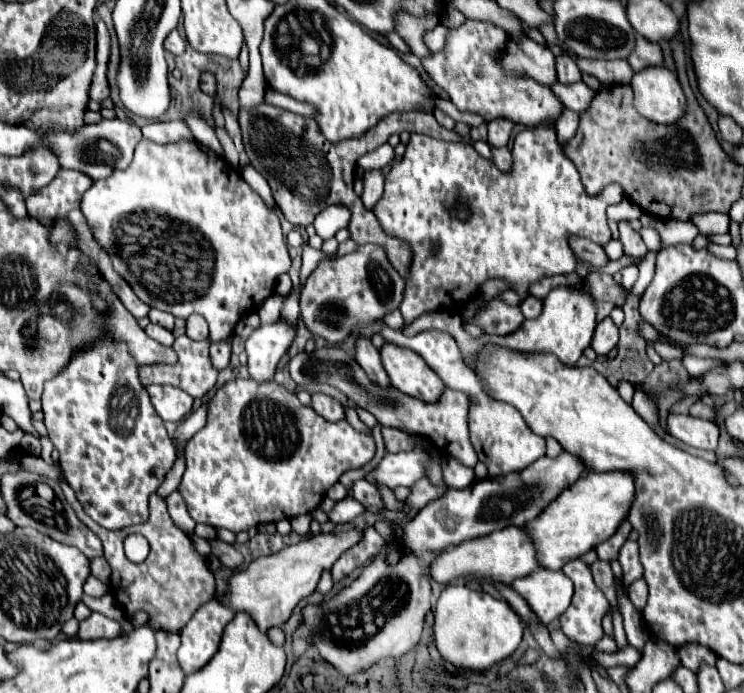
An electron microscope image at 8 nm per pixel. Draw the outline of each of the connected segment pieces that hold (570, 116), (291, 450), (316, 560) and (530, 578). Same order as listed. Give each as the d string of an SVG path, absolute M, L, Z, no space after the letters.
M569 109L565 110L556 121L557 140L561 147L575 135L579 124L579 115Z
M237 377L217 391L209 403L207 425L189 439L187 469L177 491L183 495L187 511L197 523L241 533L255 525L311 513L321 505L327 489L339 481L343 471L363 467L373 457L375 441L371 435L355 431L347 421L331 423L323 419L313 407L301 405L295 393L275 381L253 383L253 379Z
M357 531L317 533L313 537L301 539L295 545L283 547L273 555L257 557L245 569L239 569L229 577L227 591L223 595L217 595L217 599L233 613L243 611L251 615L251 619L255 619L255 625L263 633L269 627L281 627L289 619L293 607L315 591L321 571L331 569L333 563L339 559L339 555L349 547L353 547L359 539L361 533Z
M537 569L525 577L515 579L509 587L515 587L527 603L531 603L531 611L539 615L539 621L545 625L557 619L571 603L573 583L561 571Z

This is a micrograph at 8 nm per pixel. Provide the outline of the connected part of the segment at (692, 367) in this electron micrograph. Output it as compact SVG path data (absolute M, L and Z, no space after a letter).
M683 357L683 365L685 369L691 373L691 377L699 377L707 371L715 371L721 365L727 365L725 361L719 359L699 359L699 357Z

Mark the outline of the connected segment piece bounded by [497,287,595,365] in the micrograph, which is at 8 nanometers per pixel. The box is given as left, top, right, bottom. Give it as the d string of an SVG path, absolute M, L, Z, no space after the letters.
M557 287L543 299L543 313L537 319L527 319L525 325L509 335L499 337L497 345L511 345L513 351L523 353L555 353L561 363L575 365L583 351L589 347L595 331L595 305L587 287Z

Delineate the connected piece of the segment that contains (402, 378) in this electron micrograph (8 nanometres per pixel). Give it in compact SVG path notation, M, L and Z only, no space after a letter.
M385 341L381 347L381 361L393 387L411 397L437 401L445 389L445 383L429 369L425 359L411 349Z

